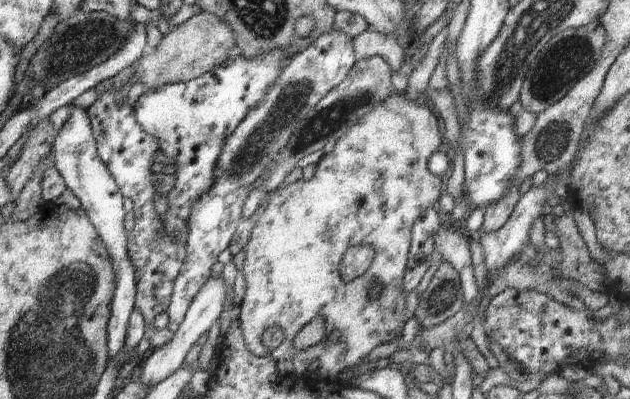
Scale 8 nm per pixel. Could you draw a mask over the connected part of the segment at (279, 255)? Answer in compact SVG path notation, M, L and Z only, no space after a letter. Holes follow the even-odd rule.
M395 93L392 96L389 95L386 100L380 104L378 108L373 111L368 111L367 115L363 116L363 119L359 120L345 135L342 135L335 144L333 151L323 154L322 158L318 161L315 169L314 176L305 181L298 180L297 182L277 189L274 192L269 192L267 195L267 201L261 207L256 221L253 226L249 241L245 248L245 266L242 270L246 281L246 292L241 304L239 304L240 314L238 316L238 322L240 330L242 331L245 343L251 353L254 353L259 357L268 357L273 354L273 359L278 362L281 360L289 360L295 369L297 376L305 375L309 365L313 361L318 361L318 368L315 373L318 377L323 378L325 381L339 381L338 375L343 373L345 369L351 367L351 365L361 363L362 359L370 351L373 351L378 345L386 344L393 341L397 336L402 334L402 327L406 324L407 307L405 306L405 297L407 296L404 290L403 278L404 271L406 270L406 263L408 262L408 253L410 252L410 229L413 227L415 220L419 217L419 214L427 208L437 208L437 201L442 194L442 181L439 176L433 175L429 171L429 158L433 153L439 150L439 146L444 145L445 140L439 131L439 121L437 115L432 115L428 107L425 106L423 101L409 101L404 96L405 93ZM356 245L369 245L374 247L374 258L371 265L366 271L364 271L358 278L347 282L341 277L338 267L340 259L343 257L348 247ZM380 284L382 292L376 296L369 295L369 288ZM323 316L325 322L325 336L314 347L308 347L301 351L293 350L293 339L295 336L311 319L315 317ZM274 324L278 324L283 331L285 338L283 342L273 352L267 350L261 342L261 335L267 327L271 327ZM333 331L339 331L341 337L338 342L332 343L329 341L329 335Z

